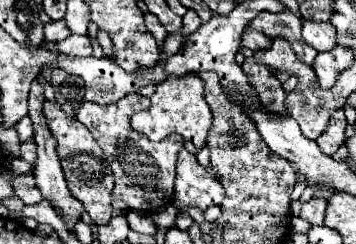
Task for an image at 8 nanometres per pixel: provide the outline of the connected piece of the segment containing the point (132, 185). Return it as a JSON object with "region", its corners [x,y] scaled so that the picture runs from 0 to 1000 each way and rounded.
{"region":[[[365,381],[343,398],[343,414],[315,430],[270,430],[236,414],[230,439],[213,455],[213,488],[236,504],[275,594],[287,602],[298,652],[309,660],[320,709],[320,775],[315,816],[348,824],[365,857],[433,873],[438,857],[478,832],[489,791],[489,734],[494,734],[494,643],[500,619],[517,602],[517,570],[506,553],[478,553],[449,586],[421,586],[410,553],[376,537],[365,520],[365,471],[376,455],[399,455],[421,439],[421,398],[393,381]]]}

